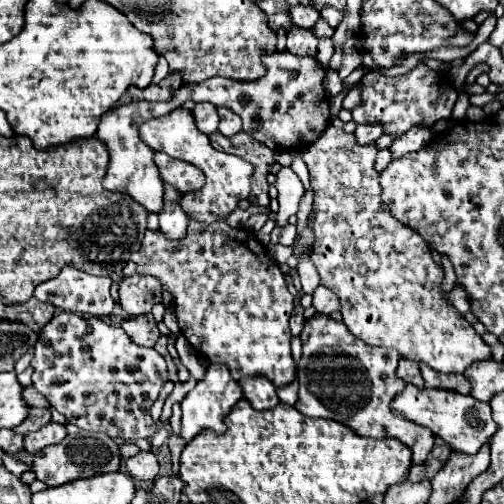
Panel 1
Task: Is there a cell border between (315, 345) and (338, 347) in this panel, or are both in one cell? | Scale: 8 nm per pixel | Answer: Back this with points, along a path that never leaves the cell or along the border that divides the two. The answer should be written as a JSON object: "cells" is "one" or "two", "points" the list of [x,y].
{"cells":"one","points":[[335,350]]}

